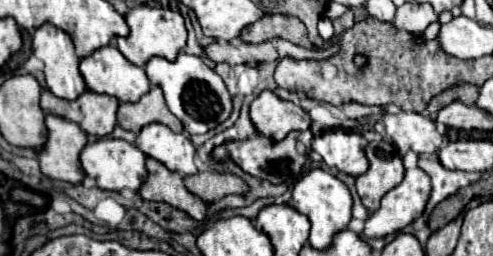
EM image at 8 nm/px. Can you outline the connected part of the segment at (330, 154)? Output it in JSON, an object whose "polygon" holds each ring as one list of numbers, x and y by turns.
{"polygon":[[333,130,315,136,311,148,323,156,329,168,351,176,361,176,369,168,365,146,367,140,361,134,345,134,343,130]]}

